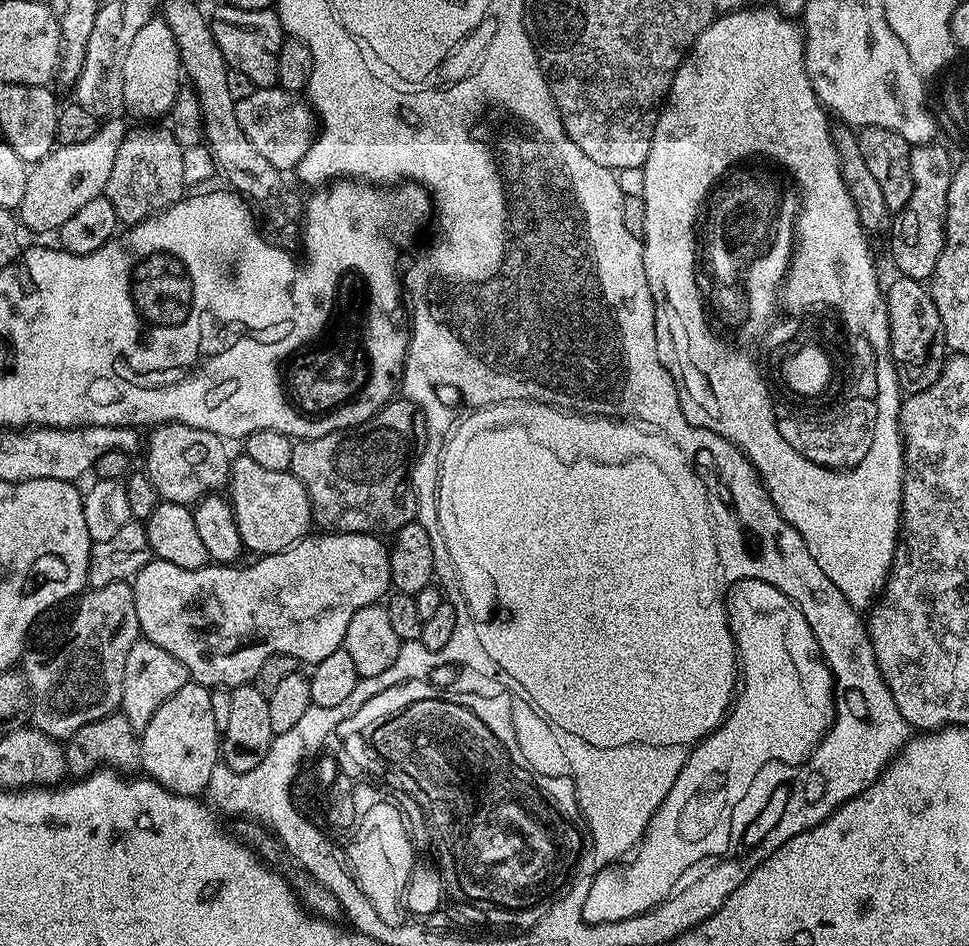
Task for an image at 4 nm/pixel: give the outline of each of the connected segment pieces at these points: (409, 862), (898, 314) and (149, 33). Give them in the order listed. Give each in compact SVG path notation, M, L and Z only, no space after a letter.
M392 816L389 820L376 820L378 819L372 818L367 822L361 823L358 840L350 842L350 844L343 844L342 852L344 855L348 855L349 861L347 860L347 863L353 869L362 867L367 860L376 867L376 873L373 876L368 876L365 880L362 880L364 893L374 906L374 910L378 910L378 914L386 923L398 924L402 920L399 912L400 910L402 912L402 901L405 899L409 876L417 863L418 857L416 857L414 850L416 848L408 841L410 836L409 829L396 828L400 824L398 817Z
M897 275L895 279L896 281L889 288L887 285L884 292L890 330L887 355L892 358L892 365L898 374L898 382L903 389L906 380L916 378L922 372L928 354L934 354L936 358L938 352L946 352L946 345L942 322L938 318L938 308L934 306L931 291L921 281L909 276Z
M153 16L146 25L138 30L137 37L133 39L129 53L126 54L125 65L123 67L123 109L136 118L142 118L148 122L150 118L161 119L168 112L170 106L174 104L174 98L182 87L182 69L180 58L177 54L177 44L174 42L173 31L162 16Z

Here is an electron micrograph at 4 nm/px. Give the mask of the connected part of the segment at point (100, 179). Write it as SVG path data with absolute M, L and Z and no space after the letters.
M120 118L105 119L97 127L94 138L86 138L86 142L77 142L75 146L61 144L49 156L31 165L26 194L22 194L18 209L19 223L27 231L29 228L32 232L55 233L90 198L102 195L126 131L126 124L116 119Z

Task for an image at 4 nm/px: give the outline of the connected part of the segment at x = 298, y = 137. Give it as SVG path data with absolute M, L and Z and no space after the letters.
M279 86L257 88L250 98L237 100L236 117L238 126L242 126L246 138L250 138L254 150L258 150L258 154L270 161L270 166L282 173L295 169L306 150L310 150L318 131L318 121L311 107L297 93L287 92Z

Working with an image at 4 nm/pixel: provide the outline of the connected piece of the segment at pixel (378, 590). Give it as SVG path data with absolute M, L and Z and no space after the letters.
M324 532L323 534L309 534L304 539L293 544L291 548L275 552L269 556L261 556L253 559L253 564L249 568L240 568L241 566L229 566L226 564L209 563L198 570L182 570L182 566L174 566L174 562L152 559L131 581L132 593L134 594L134 610L138 614L138 626L140 635L145 640L154 642L154 646L162 646L162 650L167 650L182 662L182 666L188 668L188 675L197 684L203 684L205 688L227 688L229 690L237 688L239 684L252 684L255 681L258 670L262 670L262 662L266 658L286 654L300 660L301 665L311 666L322 662L322 658L334 654L334 650L344 647L346 638L346 626L350 626L350 618L358 614L366 606L383 601L386 593L389 591L392 579L390 578L390 551L389 545L384 544L379 535L367 536L357 532Z

